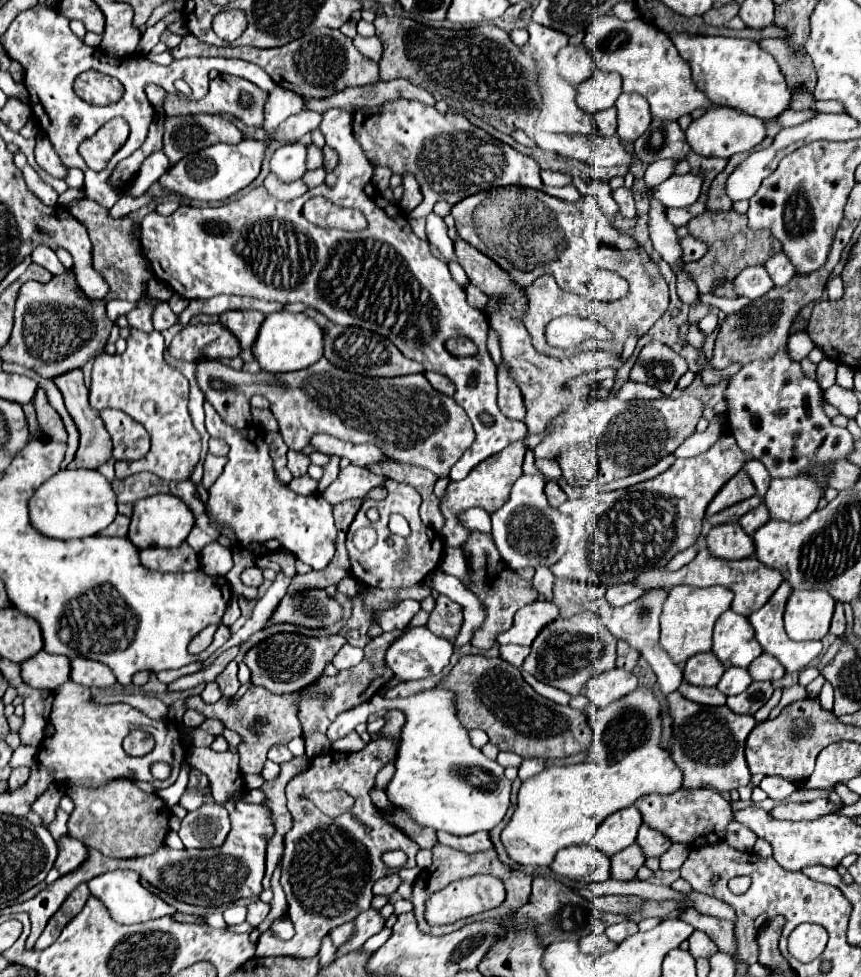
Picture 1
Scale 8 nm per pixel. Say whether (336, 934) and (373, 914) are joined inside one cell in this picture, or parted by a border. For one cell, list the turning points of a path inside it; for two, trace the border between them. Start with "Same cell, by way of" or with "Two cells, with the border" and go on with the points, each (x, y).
Two cells, with the border (338, 950), (343, 945), (345, 945), (345, 943), (350, 939), (350, 936), (354, 935), (354, 922)

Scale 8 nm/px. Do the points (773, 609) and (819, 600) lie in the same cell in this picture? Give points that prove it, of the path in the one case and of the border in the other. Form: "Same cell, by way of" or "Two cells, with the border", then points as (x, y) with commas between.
Two cells, with the border (794, 590), (787, 601), (784, 612), (784, 628), (787, 635), (793, 641), (798, 642), (821, 640)

